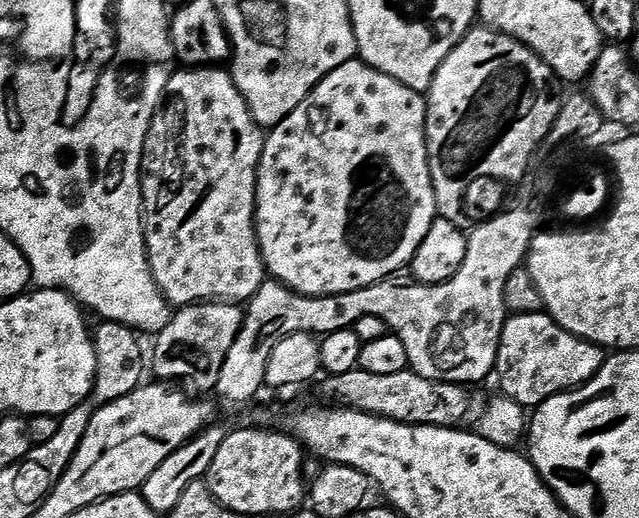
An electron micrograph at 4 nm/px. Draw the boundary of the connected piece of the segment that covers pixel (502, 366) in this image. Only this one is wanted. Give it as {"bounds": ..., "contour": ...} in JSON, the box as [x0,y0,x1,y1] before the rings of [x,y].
{"bounds":[494,311,604,410],"contour":[[[546,311],[521,314],[520,316],[511,314],[503,323],[501,330],[501,342],[495,359],[494,375],[499,376],[498,391],[502,395],[517,402],[522,408],[534,410],[547,401],[550,396],[556,396],[559,392],[588,384],[601,370],[604,359],[604,349],[565,330],[553,317],[547,315]]]}

